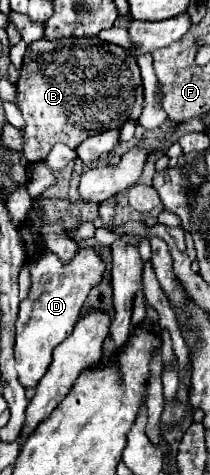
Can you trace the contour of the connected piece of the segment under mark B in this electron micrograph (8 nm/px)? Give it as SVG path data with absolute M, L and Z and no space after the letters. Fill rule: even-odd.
M68 38L68 40L38 40L26 50L24 66L18 80L18 106L26 120L24 156L28 162L46 160L56 142L66 142L72 150L90 134L116 130L124 122L138 122L144 108L144 86L136 58L130 58L124 48L102 42L100 38Z

